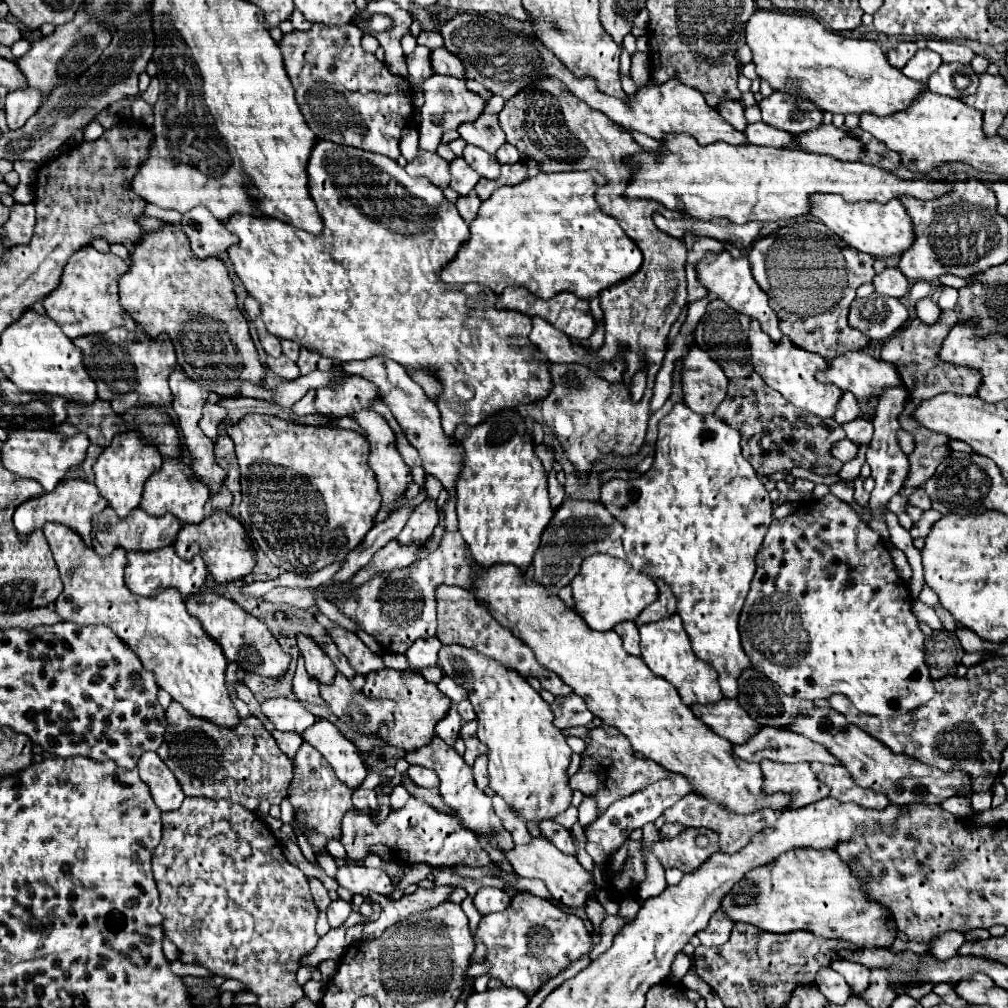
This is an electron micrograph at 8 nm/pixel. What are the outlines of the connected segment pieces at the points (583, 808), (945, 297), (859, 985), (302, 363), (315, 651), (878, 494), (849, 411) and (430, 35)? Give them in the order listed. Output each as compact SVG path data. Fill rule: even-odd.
M584 796L584 802L578 808L580 812L580 826L590 826L598 814L596 814L596 800L592 800L592 796Z
M944 286L942 294L940 294L940 298L938 298L938 306L940 306L940 308L946 308L946 304L948 304L948 306L954 306L954 304L956 304L956 298L958 298L956 290L950 288L950 286Z
M834 960L830 968L844 976L844 980L852 988L852 992L860 994L862 990L866 990L868 978L870 978L870 970L864 968L862 964L856 964L856 962L850 962L850 960Z
M302 348L300 358L298 358L298 362L296 362L298 368L300 368L300 374L308 374L308 372L312 372L312 370L316 368L316 362L318 362L318 360L320 360L320 354Z
M300 636L298 638L298 648L304 656L304 662L306 662L306 672L310 678L318 680L320 684L330 684L334 682L334 676L336 676L336 668L332 664L332 660L322 652L322 648L312 642L310 638L306 636Z
M894 386L894 388L888 388L880 400L878 400L878 406L876 406L876 418L874 418L874 438L866 450L866 462L870 464L872 468L872 478L876 480L876 488L872 490L870 494L870 512L872 512L872 522L870 522L870 528L876 530L882 538L888 536L888 526L882 518L882 510L886 508L886 502L900 492L900 488L904 486L906 482L906 476L908 476L908 470L910 470L910 464L908 464L908 456L900 450L898 442L896 442L896 432L900 428L898 424L898 416L900 412L904 410L904 404L908 400L908 392L904 386Z
M844 392L842 400L840 400L840 404L838 404L838 410L836 410L834 420L836 420L838 424L846 424L846 422L852 422L854 418L858 418L860 414L862 414L862 410L860 410L860 404L858 404L858 400L854 398L854 394Z
M420 32L418 44L424 44L424 46L428 46L430 50L434 50L434 48L444 46L444 38L442 38L438 32Z

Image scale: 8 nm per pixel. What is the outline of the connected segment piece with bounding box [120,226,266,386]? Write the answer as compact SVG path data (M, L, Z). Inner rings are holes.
M166 226L160 232L144 236L132 252L130 272L120 278L120 304L152 340L160 334L178 338L178 334L182 334L182 326L186 326L190 318L202 318L202 310L206 310L206 318L226 322L230 342L234 342L242 354L250 354L250 358L254 358L254 374L250 374L250 382L258 386L264 382L266 370L258 360L256 346L248 332L248 322L238 308L234 282L226 264L220 258L196 258L190 250L190 240L182 230ZM170 282L174 282L174 290L170 290Z

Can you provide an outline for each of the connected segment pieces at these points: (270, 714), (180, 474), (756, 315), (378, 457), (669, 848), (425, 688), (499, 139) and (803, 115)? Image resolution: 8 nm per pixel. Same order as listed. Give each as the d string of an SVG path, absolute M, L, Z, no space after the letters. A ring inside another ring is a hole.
M272 698L262 702L262 714L274 722L274 726L280 732L296 732L302 734L306 728L310 728L316 718L312 712L308 712L298 700L290 698Z
M166 458L162 468L152 478L148 478L140 508L152 516L162 516L168 512L168 514L174 514L182 524L198 524L204 518L208 498L210 498L210 494L208 494L206 486L202 486L194 478L194 474L190 472L188 466L180 464L180 460L176 460L176 458Z
M722 250L720 254L710 254L706 260L702 260L698 264L698 280L700 284L710 292L710 296L726 302L734 312L738 314L746 314L752 320L758 320L762 330L774 340L780 342L782 332L778 328L778 318L774 314L774 310L768 306L768 296L762 292L762 288L754 282L752 272L750 272L750 262L746 256L740 258L732 258L726 250Z
M362 410L354 416L354 420L366 430L368 434L368 442L370 442L370 468L372 472L376 474L376 480L378 480L378 488L380 488L380 494L382 494L382 508L388 508L388 510L394 510L394 504L396 500L404 498L404 492L408 488L408 484L412 482L412 474L410 474L410 468L404 464L400 452L396 450L396 438L394 438L394 432L390 430L390 426L386 424L386 420L376 414L374 410Z
M710 832L710 844L706 848L696 846L694 834L678 834L674 840L660 840L652 846L652 852L660 858L664 868L678 868L682 872L692 872L702 866L708 856L716 852L716 834Z
M406 672L406 674L412 674L412 678L414 678L412 692L410 692L410 686L404 688L404 698L398 700L402 708L396 708L396 720L394 720L396 726L394 728L382 726L378 732L378 738L392 746L398 746L406 752L412 752L412 750L426 746L434 738L434 726L438 724L438 720L442 720L448 714L450 698L444 696L434 682L424 680L424 676L420 672Z
M492 96L486 104L486 110L476 122L462 124L458 128L460 136L472 146L478 146L488 154L496 154L496 150L504 144L504 134L502 134L502 128L498 126L498 112L502 110L504 104L506 104L504 98Z
M772 92L772 96L764 98L760 102L762 108L762 120L774 128L802 134L808 130L814 130L822 124L822 110L814 106L814 102L798 100L792 94L784 92Z

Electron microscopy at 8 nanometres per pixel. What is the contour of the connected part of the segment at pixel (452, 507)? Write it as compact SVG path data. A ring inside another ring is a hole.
M368 358L366 362L348 362L342 364L342 368L348 374L366 378L370 382L374 382L382 394L384 404L392 410L394 418L398 420L398 424L402 426L408 442L420 452L422 458L422 468L436 476L442 486L448 490L450 498L446 500L446 504L442 506L444 512L444 530L452 532L458 528L456 522L456 480L458 474L462 470L462 450L458 450L458 442L454 442L454 436L446 436L442 426L440 426L440 410L434 402L430 402L430 398L426 396L426 392L408 376L406 370L402 370L402 366L398 366L398 362L390 362L390 358Z

